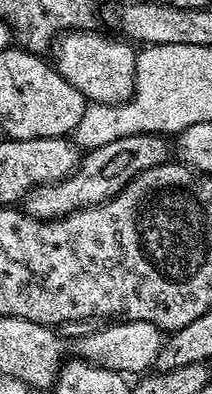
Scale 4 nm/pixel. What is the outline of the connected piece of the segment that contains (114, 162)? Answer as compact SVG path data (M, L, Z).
M132 134L128 138L116 138L108 146L91 148L79 159L78 166L71 176L51 184L41 184L26 195L24 210L37 220L55 220L72 214L81 208L91 208L103 204L128 186L136 174L171 159L172 148L167 137L156 134Z

